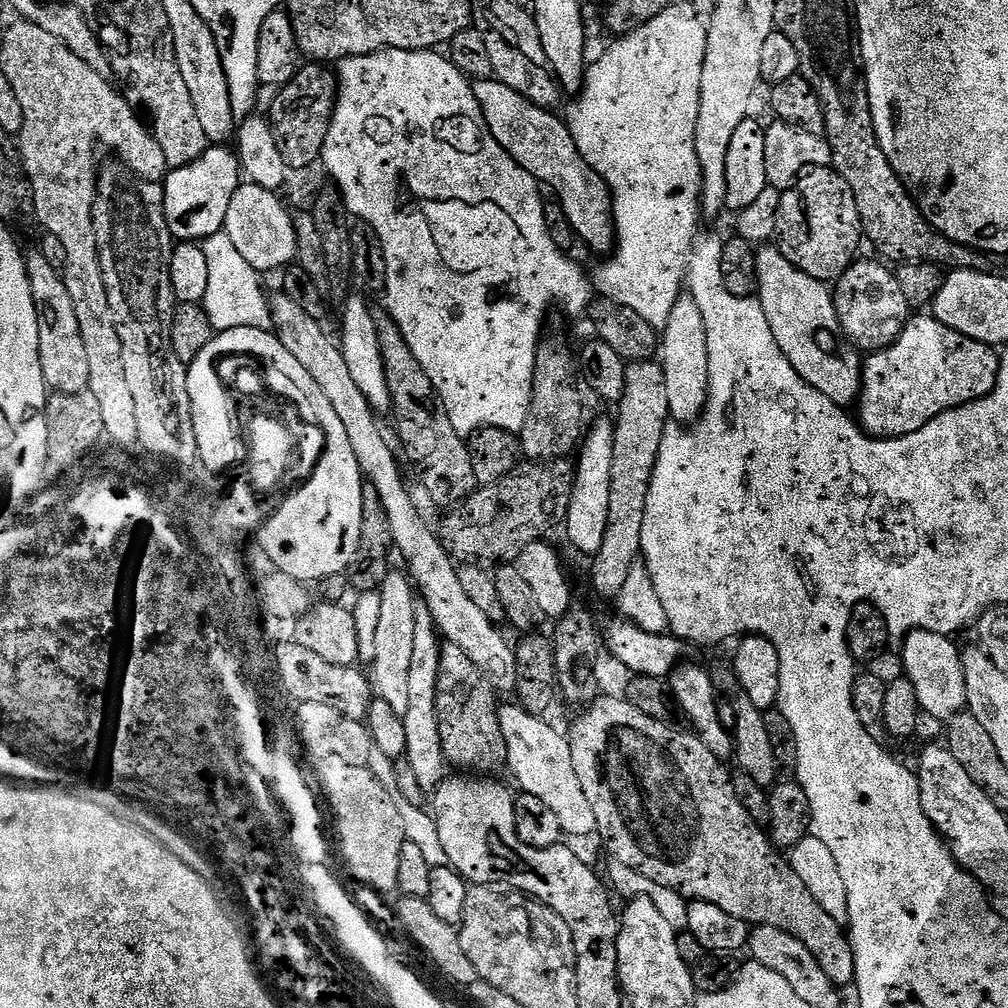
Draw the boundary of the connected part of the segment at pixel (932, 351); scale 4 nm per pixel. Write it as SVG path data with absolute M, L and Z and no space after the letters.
M932 314L913 315L904 323L904 329L890 347L871 353L863 361L858 423L867 435L882 440L914 434L914 430L922 430L926 422L938 418L938 414L951 408L961 408L963 404L972 404L975 400L990 395L996 385L999 369L1000 358L995 347L988 347L974 338L960 334L958 330L950 329Z

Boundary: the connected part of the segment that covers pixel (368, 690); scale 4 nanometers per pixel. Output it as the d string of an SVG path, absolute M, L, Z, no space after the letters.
M295 642L284 644L274 652L274 668L278 679L287 695L296 702L319 702L325 706L334 706L346 718L367 721L371 710L374 693L372 681L367 675L359 672L359 667L334 666L334 662L325 662L319 654L306 650L306 646Z

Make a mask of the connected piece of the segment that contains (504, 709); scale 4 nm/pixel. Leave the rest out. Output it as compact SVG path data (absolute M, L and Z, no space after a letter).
M501 703L498 708L502 738L506 738L508 747L507 771L512 771L513 778L520 783L521 793L534 794L534 798L550 806L562 825L565 837L591 837L596 830L594 810L582 791L582 782L578 782L578 773L574 771L574 758L570 758L567 735L551 728L544 718L521 708L519 703L511 703Z

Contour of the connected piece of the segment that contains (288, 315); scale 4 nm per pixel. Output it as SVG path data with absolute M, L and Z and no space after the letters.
M283 294L273 295L272 328L280 337L282 346L302 362L302 367L310 370L314 382L322 386L322 394L330 401L330 406L338 413L342 421L342 436L354 450L354 458L358 458L358 466L364 474L367 483L378 490L378 498L382 498L382 506L386 506L386 514L392 531L390 540L402 555L408 559L407 571L418 593L419 599L428 607L436 622L436 630L451 647L464 651L466 658L482 670L482 674L497 693L515 693L516 690L516 650L506 637L500 633L501 629L492 623L482 609L462 591L462 582L458 582L457 565L449 556L439 535L428 529L426 521L420 517L408 488L404 485L400 474L400 464L380 429L378 414L366 402L362 390L358 390L354 377L346 367L346 358L342 358L340 345L324 333L325 325L319 320L310 318L301 308L290 302L290 298Z

